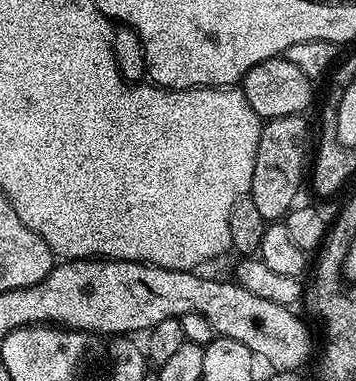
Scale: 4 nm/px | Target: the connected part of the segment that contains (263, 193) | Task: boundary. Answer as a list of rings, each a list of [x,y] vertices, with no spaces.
[[[301,114],[285,115],[263,122],[260,141],[256,149],[256,165],[248,195],[260,209],[265,221],[281,220],[295,206],[298,190],[302,187],[302,174],[308,171],[310,153],[310,127]]]

